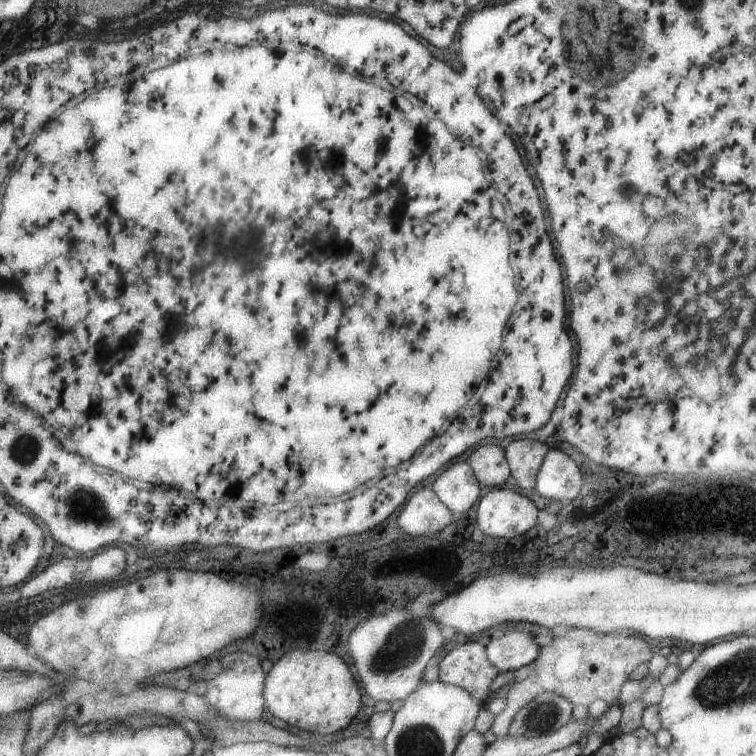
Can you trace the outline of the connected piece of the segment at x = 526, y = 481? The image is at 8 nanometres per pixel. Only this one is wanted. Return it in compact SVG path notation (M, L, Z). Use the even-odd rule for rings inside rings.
M518 440L508 444L505 449L506 460L509 460L510 468L513 468L512 478L520 488L534 488L547 452L548 446L542 442Z

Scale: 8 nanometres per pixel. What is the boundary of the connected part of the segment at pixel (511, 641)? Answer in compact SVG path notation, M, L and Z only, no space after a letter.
M512 630L502 638L493 638L486 647L489 659L502 672L518 670L540 656L540 646L528 632Z

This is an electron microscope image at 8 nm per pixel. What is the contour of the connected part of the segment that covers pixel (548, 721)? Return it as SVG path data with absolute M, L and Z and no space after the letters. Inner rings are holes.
M554 691L540 694L517 712L506 737L534 738L554 734L573 719L573 708L570 700Z

